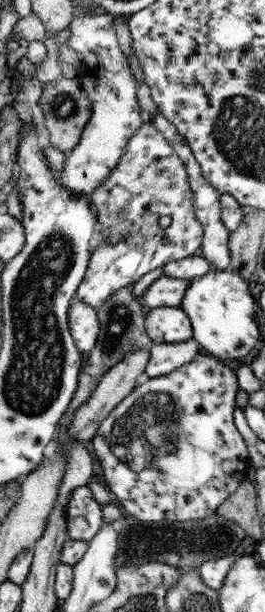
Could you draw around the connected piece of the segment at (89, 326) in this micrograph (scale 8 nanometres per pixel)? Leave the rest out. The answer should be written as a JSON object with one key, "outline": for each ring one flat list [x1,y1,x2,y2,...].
{"outline":[[73,298,68,312,68,325,72,338,82,353,88,353,95,347,100,331,100,322,96,310]]}

